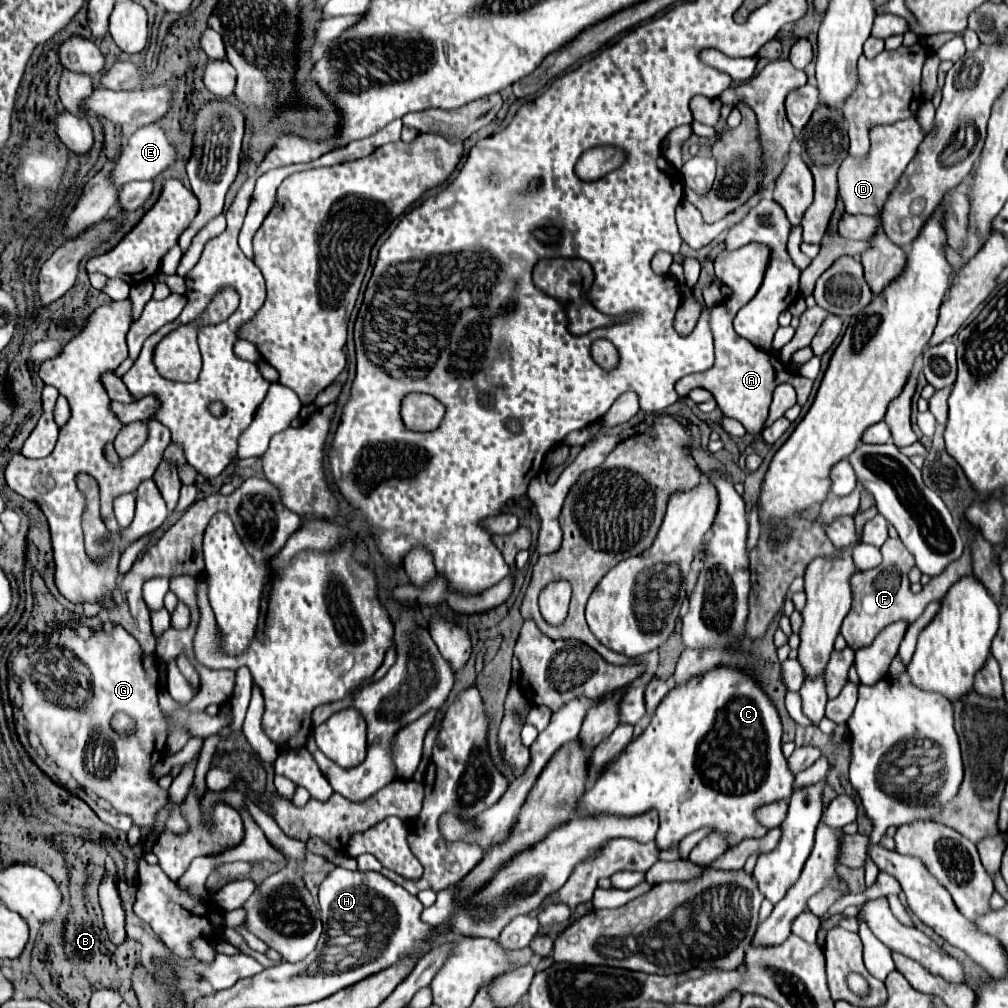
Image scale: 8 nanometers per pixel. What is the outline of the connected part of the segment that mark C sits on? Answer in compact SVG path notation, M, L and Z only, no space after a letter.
M715 668L691 678L685 686L669 690L645 732L635 738L623 754L607 764L597 782L577 800L577 818L633 818L657 810L659 850L677 846L687 834L699 828L709 828L711 832L721 834L727 846L733 848L745 838L763 838L769 832L755 818L755 812L765 804L789 798L793 780L795 776L781 752L781 720L771 700L747 674L733 668Z

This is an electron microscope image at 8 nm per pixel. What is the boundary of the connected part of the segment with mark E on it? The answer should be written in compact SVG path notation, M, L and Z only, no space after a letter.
M149 124L139 128L123 146L121 156L113 170L117 184L133 180L153 180L157 174L177 162L173 142L161 124Z

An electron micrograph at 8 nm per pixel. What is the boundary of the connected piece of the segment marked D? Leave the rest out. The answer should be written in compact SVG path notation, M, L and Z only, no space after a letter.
M915 118L901 120L891 126L873 126L869 158L865 158L865 162L861 164L853 158L845 158L839 170L839 194L845 202L847 214L881 216L887 198L897 188L899 178L917 154L917 148L923 142L923 138L925 136L921 134L921 126Z

